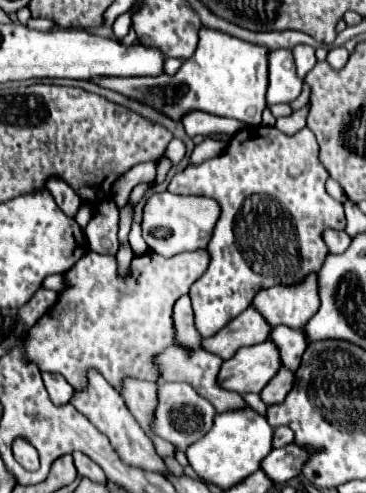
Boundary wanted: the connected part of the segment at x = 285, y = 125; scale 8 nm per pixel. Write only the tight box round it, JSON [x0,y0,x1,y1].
[275,105,309,135]

